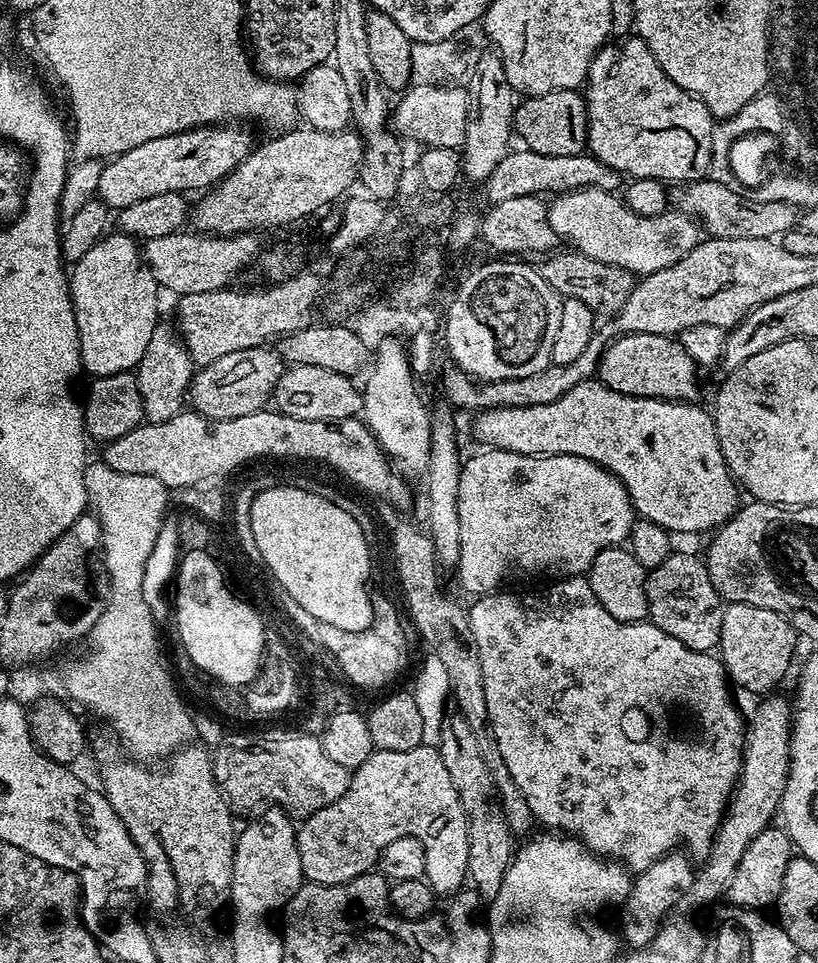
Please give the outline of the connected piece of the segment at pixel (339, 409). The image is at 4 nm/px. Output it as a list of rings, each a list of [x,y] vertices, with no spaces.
[[[291,365],[274,386],[271,407],[283,416],[293,416],[299,420],[318,422],[343,422],[361,415],[364,398],[359,387],[342,374],[322,370],[322,366]]]

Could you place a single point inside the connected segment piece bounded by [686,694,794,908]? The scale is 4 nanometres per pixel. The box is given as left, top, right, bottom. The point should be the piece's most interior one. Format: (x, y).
(768, 749)

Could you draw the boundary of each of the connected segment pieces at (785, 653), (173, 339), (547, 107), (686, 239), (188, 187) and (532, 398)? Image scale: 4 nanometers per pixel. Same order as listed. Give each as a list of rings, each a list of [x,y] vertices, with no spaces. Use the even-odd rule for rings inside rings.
[[[728,604],[722,618],[722,634],[718,649],[719,659],[731,683],[748,692],[768,694],[784,680],[784,675],[792,668],[796,656],[798,633],[790,621],[774,610],[762,610],[762,606]]]
[[[164,322],[157,323],[150,346],[146,346],[146,354],[136,365],[134,375],[138,394],[142,398],[141,410],[147,423],[166,422],[180,415],[186,404],[188,385],[194,375],[194,361],[175,327],[167,328]]]
[[[567,88],[521,99],[516,108],[514,132],[519,139],[520,136],[524,139],[523,147],[529,152],[558,158],[581,154],[585,151],[588,138],[588,105],[585,97],[575,88]]]
[[[584,188],[580,192],[565,192],[555,197],[548,209],[548,217],[561,241],[569,240],[571,247],[584,256],[594,258],[603,264],[612,264],[629,274],[643,278],[660,270],[666,270],[684,260],[688,254],[702,243],[702,229],[691,217],[676,210],[663,212],[654,218],[642,218],[626,207],[619,195],[603,192],[597,188]]]
[[[239,127],[191,128],[134,146],[121,156],[111,157],[103,165],[95,195],[110,210],[119,210],[134,206],[134,202],[142,202],[142,198],[154,198],[154,194],[189,194],[195,188],[207,190],[225,180],[254,149],[251,134],[239,132],[236,128]]]
[[[597,334],[590,338],[586,351],[577,361],[566,366],[549,364],[548,367],[538,370],[538,374],[530,374],[530,378],[514,380],[496,380],[493,382],[477,382],[466,375],[461,368],[448,366],[444,372],[443,399],[451,404],[453,409],[469,408],[472,414],[479,413],[485,408],[521,408],[522,406],[546,406],[550,402],[558,402],[566,390],[574,390],[578,382],[586,382],[597,375],[600,367],[600,357],[606,349],[606,340],[603,335]]]

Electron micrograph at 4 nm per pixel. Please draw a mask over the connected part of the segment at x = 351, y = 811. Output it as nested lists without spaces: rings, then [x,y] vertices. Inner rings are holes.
[[[425,743],[420,744],[414,750],[373,750],[370,758],[366,758],[366,762],[362,762],[362,766],[358,766],[351,773],[348,789],[346,794],[342,794],[342,798],[330,802],[330,806],[322,806],[322,810],[318,810],[314,814],[303,817],[296,833],[296,841],[298,842],[298,858],[302,862],[302,870],[304,871],[304,880],[313,884],[345,884],[350,882],[356,876],[365,875],[371,869],[368,867],[371,864],[373,867],[379,861],[382,850],[386,850],[386,846],[390,846],[390,842],[407,836],[413,836],[418,838],[418,842],[422,842],[422,846],[426,850],[426,873],[434,874],[437,872],[440,876],[448,876],[449,893],[455,894],[465,887],[468,876],[468,859],[470,858],[467,816],[464,813],[462,802],[459,800],[458,790],[455,789],[453,779],[450,778],[450,773],[440,757],[439,747],[429,746]]]

